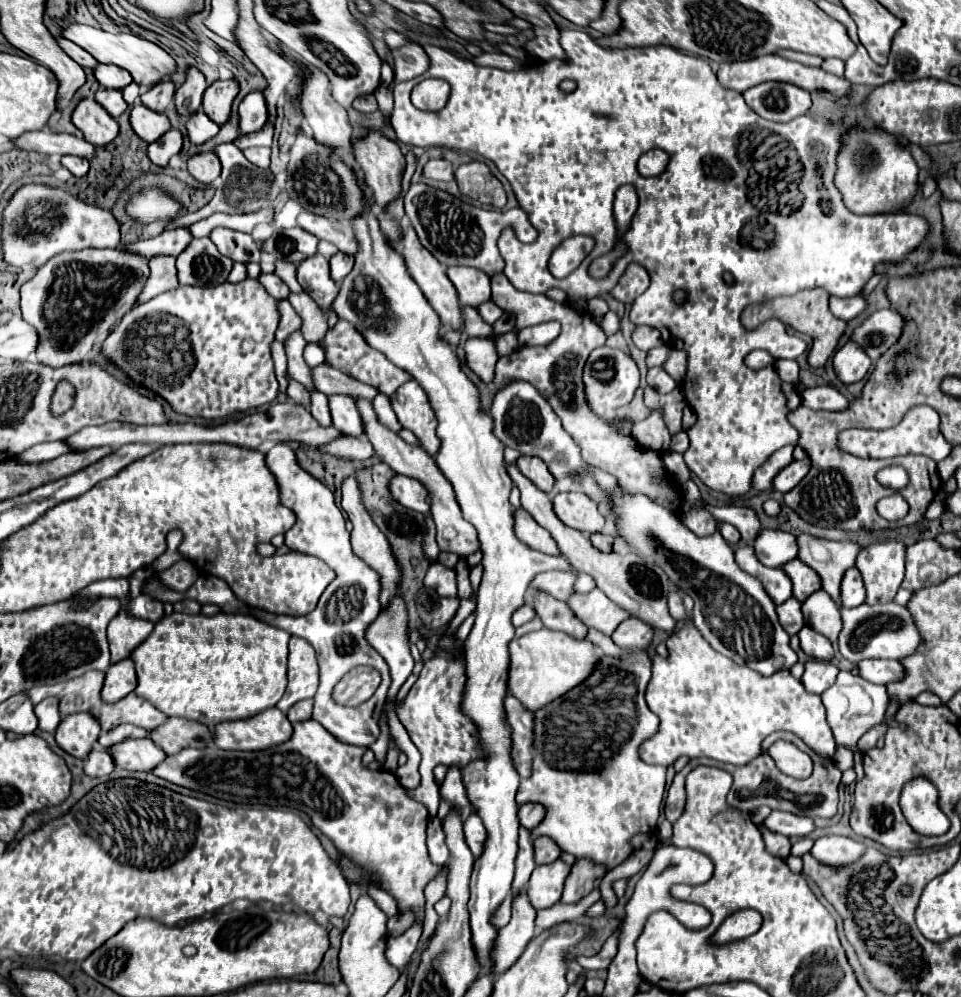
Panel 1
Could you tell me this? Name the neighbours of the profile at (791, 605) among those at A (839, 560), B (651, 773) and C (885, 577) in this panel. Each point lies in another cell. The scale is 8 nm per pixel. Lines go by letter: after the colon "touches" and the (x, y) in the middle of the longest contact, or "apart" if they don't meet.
A: apart
B: apart
C: apart

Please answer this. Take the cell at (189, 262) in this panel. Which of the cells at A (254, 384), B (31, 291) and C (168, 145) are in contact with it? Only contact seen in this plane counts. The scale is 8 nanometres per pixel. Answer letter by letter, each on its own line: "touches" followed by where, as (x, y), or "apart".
A: touches (203, 286)
B: touches (184, 248)
C: apart

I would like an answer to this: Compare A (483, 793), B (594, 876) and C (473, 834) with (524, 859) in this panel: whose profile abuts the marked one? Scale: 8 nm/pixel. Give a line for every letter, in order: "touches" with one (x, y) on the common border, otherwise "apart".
A: touches (514, 861)
B: apart
C: apart

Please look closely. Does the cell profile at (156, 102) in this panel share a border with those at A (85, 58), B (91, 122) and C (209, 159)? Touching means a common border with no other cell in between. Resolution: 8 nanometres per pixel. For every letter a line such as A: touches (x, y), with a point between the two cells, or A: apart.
A: apart
B: apart
C: apart

